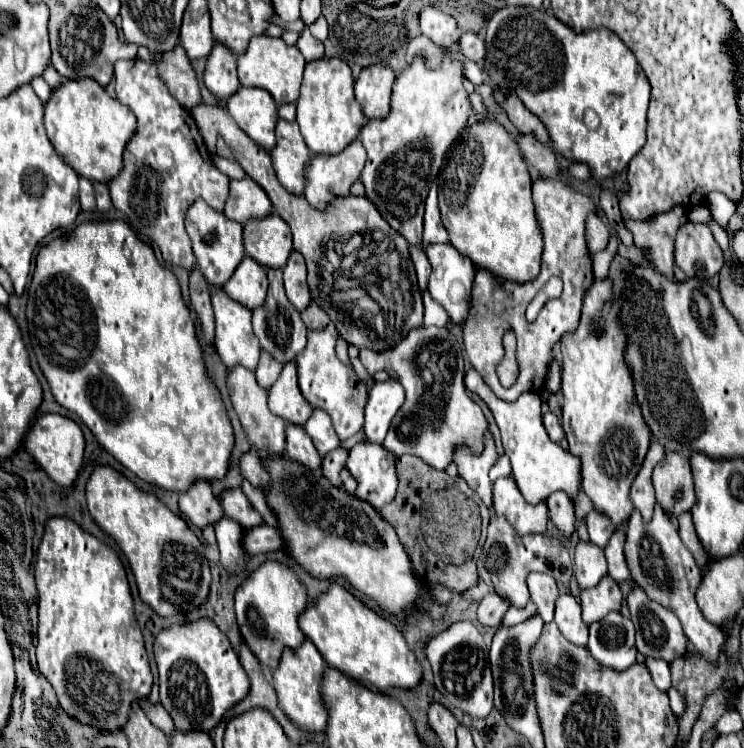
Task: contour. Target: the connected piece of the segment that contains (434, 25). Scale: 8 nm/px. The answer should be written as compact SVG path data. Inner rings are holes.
M429 4L419 14L421 20L421 32L427 36L433 44L449 50L459 42L459 32L455 18L443 10L439 10L435 4Z

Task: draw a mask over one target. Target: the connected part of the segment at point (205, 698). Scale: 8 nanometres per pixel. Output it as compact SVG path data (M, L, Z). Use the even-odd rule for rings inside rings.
M209 618L185 626L171 626L155 638L155 662L159 668L161 704L177 730L211 732L223 714L249 692L249 678L229 640Z

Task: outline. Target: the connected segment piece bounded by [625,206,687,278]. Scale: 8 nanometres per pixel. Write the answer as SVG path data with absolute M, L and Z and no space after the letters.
M673 208L665 214L659 214L653 220L647 222L625 222L625 226L635 236L635 246L649 254L649 260L657 268L659 274L673 278L673 238L677 232L677 226L687 220L685 208Z

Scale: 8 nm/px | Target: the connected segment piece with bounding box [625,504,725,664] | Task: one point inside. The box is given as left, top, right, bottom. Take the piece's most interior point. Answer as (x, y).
(660, 564)

